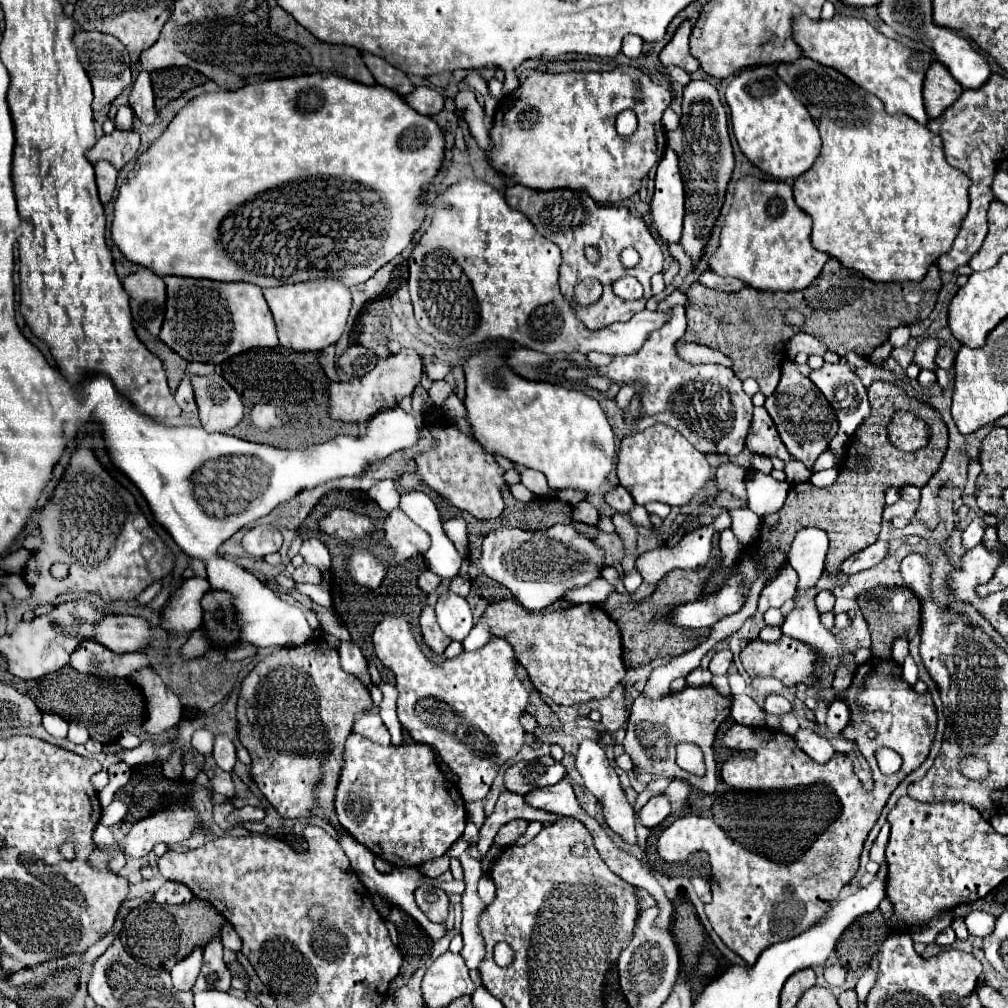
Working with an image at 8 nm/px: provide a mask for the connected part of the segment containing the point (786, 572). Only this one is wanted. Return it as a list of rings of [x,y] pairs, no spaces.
[[[784,566],[784,570],[778,574],[778,578],[772,580],[768,586],[764,586],[764,590],[760,594],[758,610],[754,614],[754,626],[750,628],[748,642],[754,642],[758,638],[760,622],[762,622],[762,616],[764,616],[764,612],[768,608],[780,608],[786,600],[794,598],[794,594],[796,594],[796,582],[798,582],[798,576],[792,570],[792,566]]]

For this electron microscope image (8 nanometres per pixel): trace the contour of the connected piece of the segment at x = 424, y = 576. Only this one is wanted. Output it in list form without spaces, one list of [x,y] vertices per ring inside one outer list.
[[[424,570],[422,574],[420,574],[420,578],[418,578],[418,586],[426,592],[426,594],[430,594],[430,592],[434,592],[438,586],[440,586],[440,578],[434,574],[434,572],[430,572],[430,570]]]

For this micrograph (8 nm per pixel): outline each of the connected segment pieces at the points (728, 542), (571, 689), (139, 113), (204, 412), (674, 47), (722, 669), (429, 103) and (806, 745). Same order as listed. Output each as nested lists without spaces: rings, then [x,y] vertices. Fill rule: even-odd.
[[[728,528],[720,534],[720,548],[722,548],[722,570],[726,570],[734,564],[734,560],[738,558],[738,554],[742,550],[742,544],[738,542],[732,528]]]
[[[502,600],[502,602],[492,604],[492,608],[486,608],[484,616],[488,618],[492,634],[512,644],[518,662],[528,670],[528,676],[534,682],[534,686],[540,692],[548,694],[556,704],[572,706],[572,704],[580,704],[588,700],[606,698],[610,696],[612,688],[622,682],[626,674],[624,662],[622,662],[620,630],[616,622],[596,604],[576,604],[566,610],[554,610],[554,612],[540,614],[540,612],[524,610],[524,606],[520,606],[514,600]]]
[[[142,70],[132,86],[130,92],[130,108],[134,110],[134,116],[140,118],[144,124],[152,124],[156,120],[156,108],[154,108],[154,94],[152,94],[152,82],[150,74]]]
[[[220,374],[194,376],[192,386],[206,432],[228,432],[240,424],[244,418],[240,396]]]
[[[684,22],[674,38],[666,44],[666,48],[660,52],[660,62],[664,66],[678,66],[678,68],[684,68],[686,72],[696,72],[700,68],[700,62],[690,54],[690,46],[688,46],[688,38],[690,38],[690,30],[692,30],[692,24],[690,22]]]
[[[720,650],[720,652],[716,652],[714,658],[710,660],[710,672],[712,672],[714,676],[726,674],[726,670],[730,668],[730,664],[732,664],[732,652],[730,652],[730,650]]]
[[[418,86],[414,92],[410,92],[406,96],[406,102],[424,116],[436,116],[444,108],[444,98],[426,86]]]
[[[798,730],[798,734],[794,736],[796,744],[800,750],[804,750],[810,758],[814,758],[818,764],[824,764],[828,762],[836,752],[830,744],[828,738],[822,738],[822,736],[816,736],[814,732],[810,730]]]

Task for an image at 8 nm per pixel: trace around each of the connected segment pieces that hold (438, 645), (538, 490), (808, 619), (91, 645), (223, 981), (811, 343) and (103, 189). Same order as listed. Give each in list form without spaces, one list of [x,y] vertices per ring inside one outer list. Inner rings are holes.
[[[424,606],[422,610],[422,616],[420,616],[420,628],[422,628],[422,636],[424,636],[424,642],[438,654],[442,654],[446,650],[446,646],[452,642],[438,626],[436,622],[436,612],[434,612],[434,606]]]
[[[530,468],[520,470],[520,482],[537,497],[545,497],[550,490],[546,476],[542,472],[536,472]]]
[[[808,590],[808,592],[804,592],[800,596],[800,602],[792,610],[792,614],[786,616],[786,622],[782,624],[782,634],[790,636],[794,640],[800,640],[800,642],[804,642],[804,644],[810,646],[810,650],[818,656],[816,670],[814,670],[812,678],[818,680],[818,682],[822,682],[822,684],[830,684],[834,680],[836,670],[840,666],[844,666],[846,660],[854,660],[854,654],[852,654],[852,650],[846,646],[846,642],[840,636],[834,636],[828,628],[822,626],[822,622],[818,618],[818,612],[816,612],[816,606],[814,606],[814,596],[816,596],[816,590]]]
[[[84,642],[70,658],[70,666],[82,674],[94,674],[104,680],[128,678],[138,668],[150,666],[152,660],[146,654],[116,654],[98,642]]]
[[[216,936],[206,946],[206,962],[202,964],[202,972],[192,988],[192,992],[198,990],[230,990],[230,970],[222,960],[222,942],[220,936]]]
[[[798,332],[798,334],[788,342],[788,356],[790,356],[790,358],[794,358],[798,352],[824,356],[824,354],[828,352],[828,348],[826,348],[820,340],[812,338],[810,334],[806,334],[806,332]]]
[[[100,160],[94,164],[94,170],[96,170],[96,184],[98,184],[100,200],[102,204],[108,204],[116,188],[116,168],[110,162]]]

